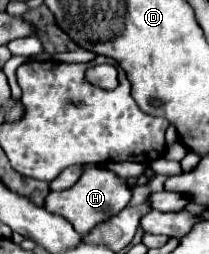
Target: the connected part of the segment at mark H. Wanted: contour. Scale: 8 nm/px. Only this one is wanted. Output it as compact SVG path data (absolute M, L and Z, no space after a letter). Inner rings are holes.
M89 167L73 187L49 193L45 197L43 207L49 209L49 213L57 213L67 221L71 221L79 235L87 235L97 223L119 213L129 203L129 199L131 199L131 189L123 183L123 179L119 179L115 173L103 167Z

